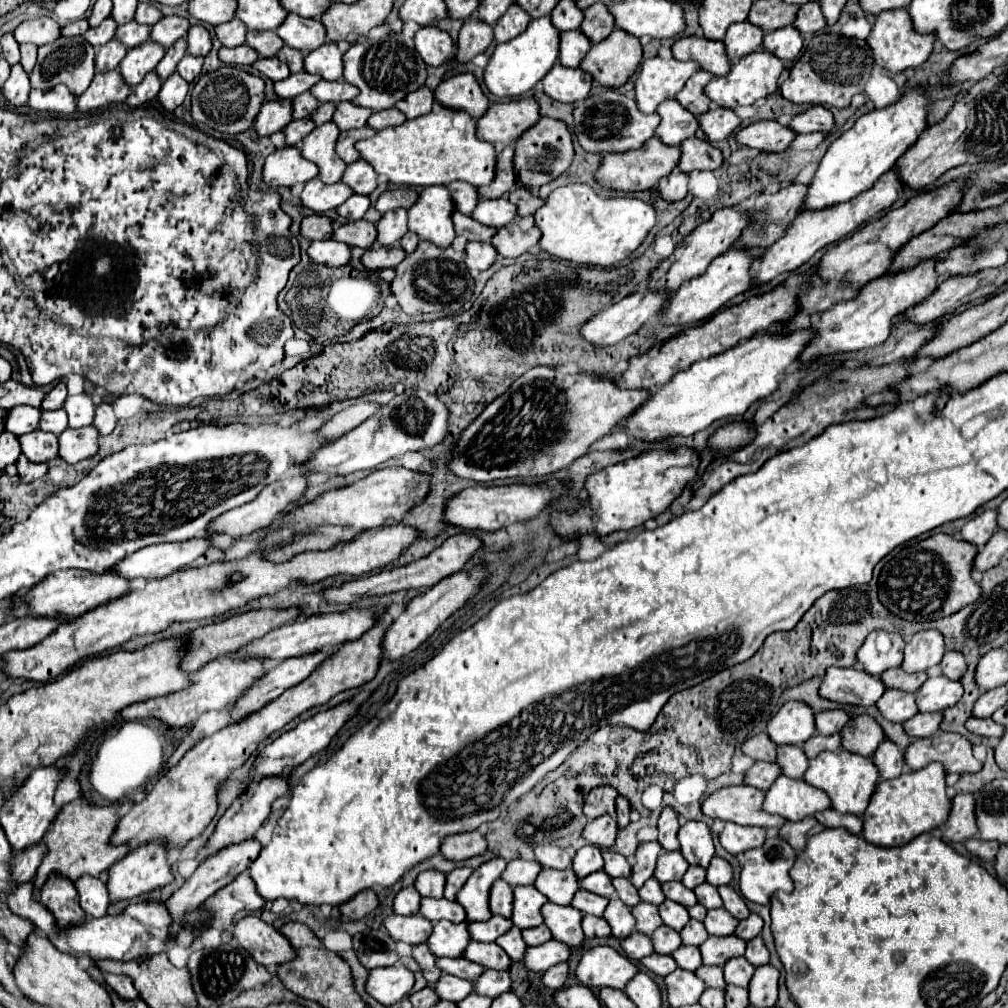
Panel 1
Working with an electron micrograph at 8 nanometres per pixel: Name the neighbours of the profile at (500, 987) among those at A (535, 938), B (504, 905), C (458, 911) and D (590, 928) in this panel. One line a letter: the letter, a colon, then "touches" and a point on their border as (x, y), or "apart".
A: apart
B: apart
C: apart
D: apart

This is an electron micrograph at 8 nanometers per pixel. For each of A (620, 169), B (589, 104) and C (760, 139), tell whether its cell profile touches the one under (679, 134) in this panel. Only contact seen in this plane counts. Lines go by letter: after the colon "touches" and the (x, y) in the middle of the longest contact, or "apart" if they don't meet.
A: touches (664, 142)
B: touches (659, 122)
C: apart

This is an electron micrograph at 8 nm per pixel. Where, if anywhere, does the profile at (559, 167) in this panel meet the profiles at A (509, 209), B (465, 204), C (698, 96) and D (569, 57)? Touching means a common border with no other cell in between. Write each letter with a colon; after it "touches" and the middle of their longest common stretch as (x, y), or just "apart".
A: apart
B: apart
C: apart
D: apart

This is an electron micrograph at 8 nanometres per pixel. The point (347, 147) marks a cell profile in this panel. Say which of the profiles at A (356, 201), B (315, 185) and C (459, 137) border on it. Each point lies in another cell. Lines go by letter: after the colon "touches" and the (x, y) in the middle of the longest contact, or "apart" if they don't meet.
A: apart
B: apart
C: touches (363, 139)

